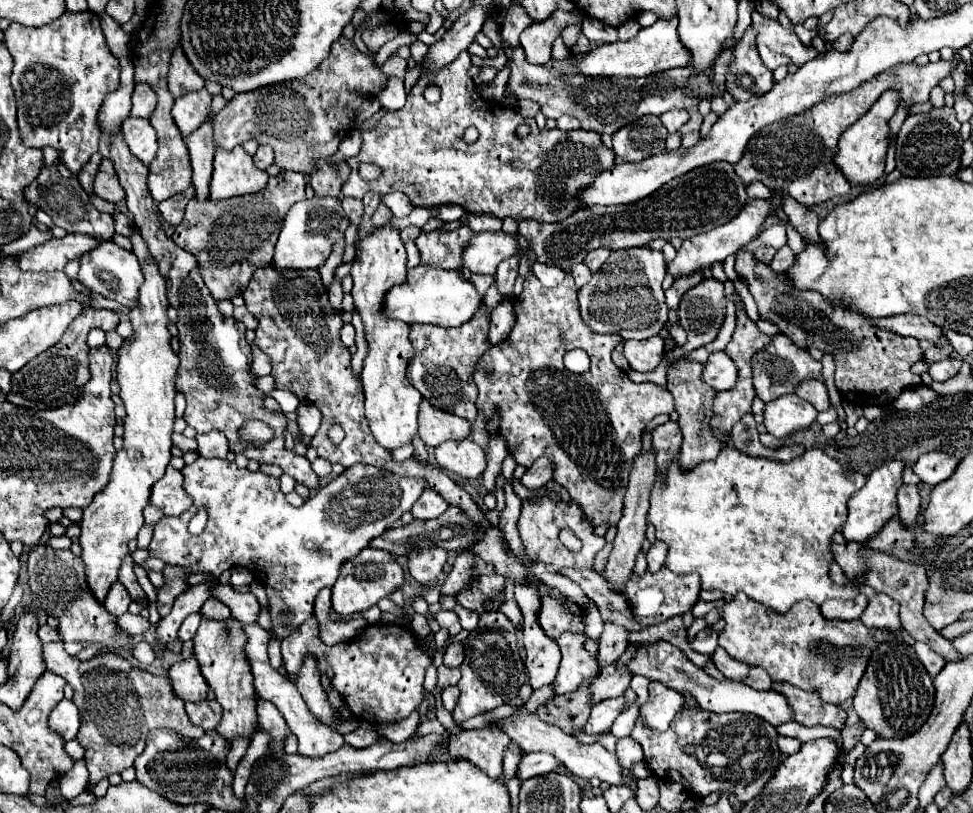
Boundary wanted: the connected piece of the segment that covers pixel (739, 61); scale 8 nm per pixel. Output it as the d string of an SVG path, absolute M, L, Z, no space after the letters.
M750 25L735 47L735 59L727 73L727 91L735 101L761 97L775 85L773 71L763 65L759 57L756 35L755 29Z

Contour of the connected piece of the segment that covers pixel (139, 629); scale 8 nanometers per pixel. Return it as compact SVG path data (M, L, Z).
M130 612L119 617L117 624L130 635L143 635L151 626L148 619L141 615L133 615Z

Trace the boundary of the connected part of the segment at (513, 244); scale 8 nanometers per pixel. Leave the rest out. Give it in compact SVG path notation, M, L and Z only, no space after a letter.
M503 231L475 233L475 237L463 249L461 263L471 273L495 275L497 265L503 259L515 255L515 249L519 249L519 243L513 235L507 235Z

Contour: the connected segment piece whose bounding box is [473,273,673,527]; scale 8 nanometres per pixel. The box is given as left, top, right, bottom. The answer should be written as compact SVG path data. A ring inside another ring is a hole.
M531 273L525 277L523 293L515 299L515 327L509 337L493 345L481 359L475 369L475 385L479 389L477 407L483 409L489 417L493 411L499 411L501 423L499 433L505 437L509 453L515 457L519 465L531 467L535 459L547 457L555 465L555 483L563 485L571 501L575 501L585 519L597 527L599 523L607 523L609 527L617 525L623 517L623 495L627 489L627 477L631 471L633 457L641 451L641 439L647 423L659 415L669 415L673 411L673 397L667 389L655 383L633 383L625 371L621 371L611 361L611 351L621 337L615 335L599 335L587 329L579 315L577 303L577 287L571 281L571 275L553 289L543 287L537 277ZM571 349L583 349L591 357L591 369L577 375L565 369L563 355Z

